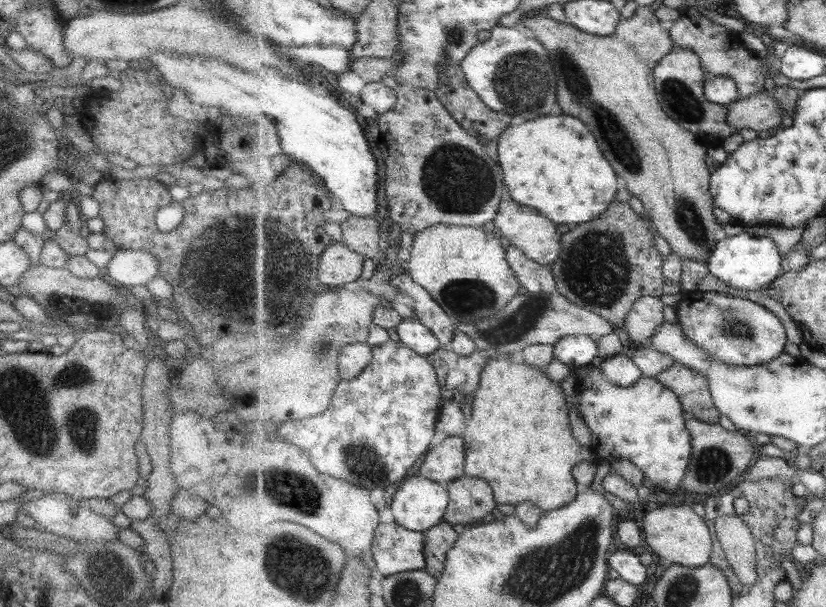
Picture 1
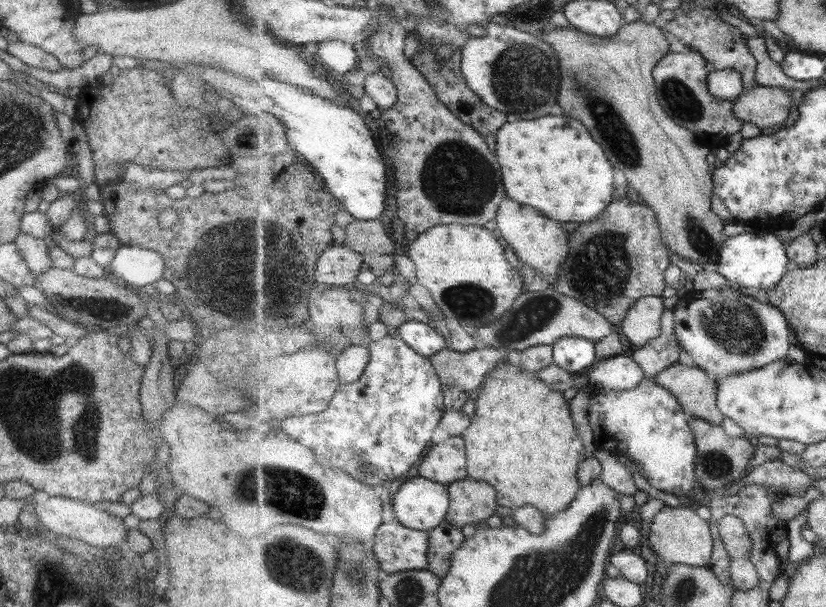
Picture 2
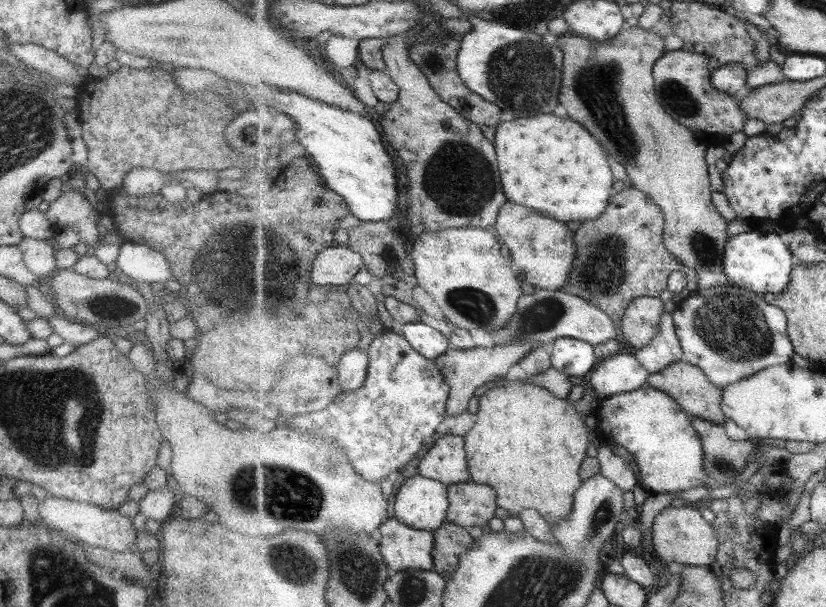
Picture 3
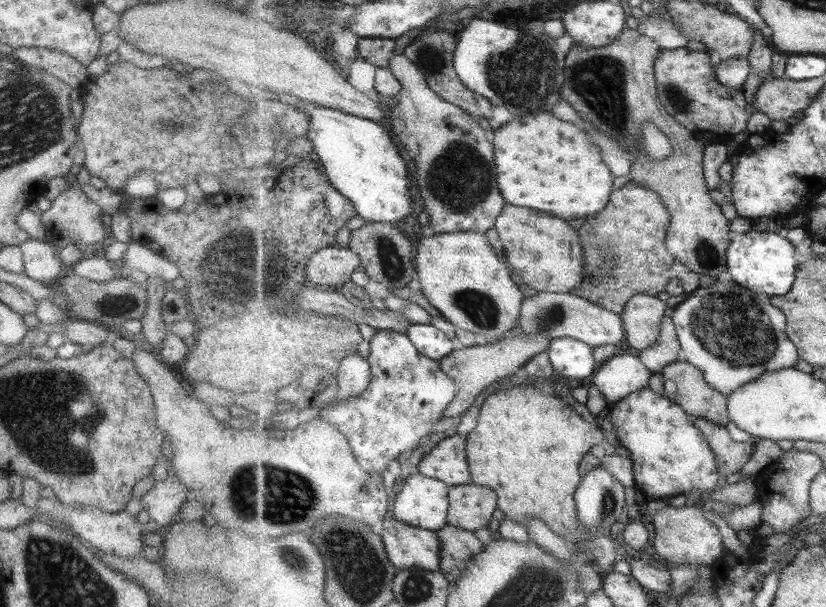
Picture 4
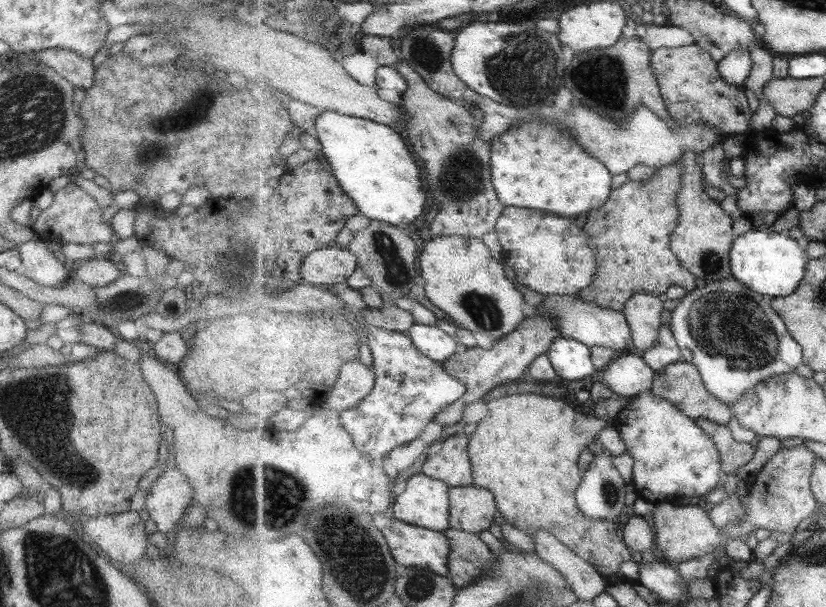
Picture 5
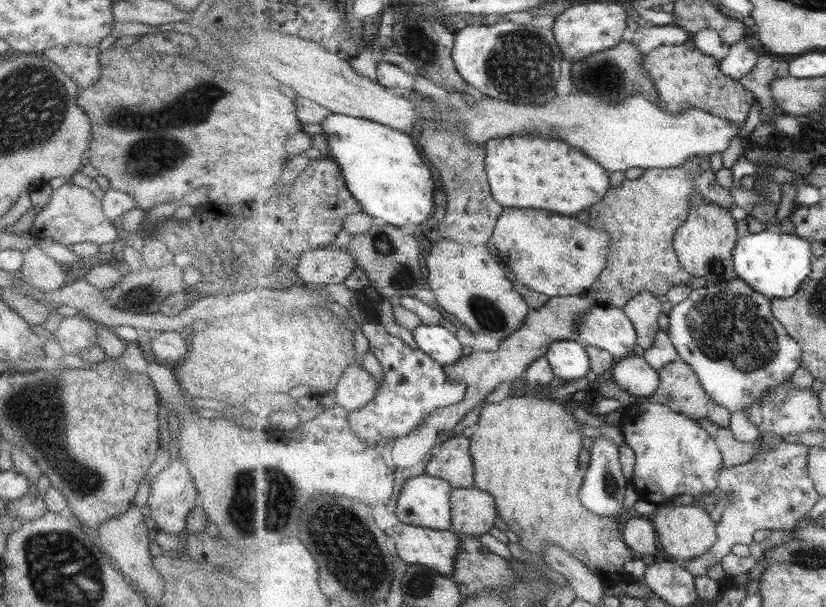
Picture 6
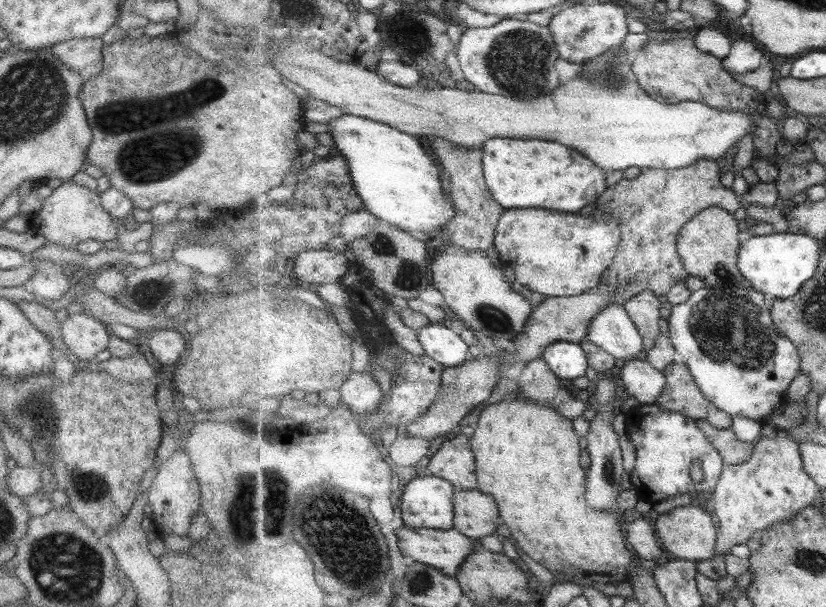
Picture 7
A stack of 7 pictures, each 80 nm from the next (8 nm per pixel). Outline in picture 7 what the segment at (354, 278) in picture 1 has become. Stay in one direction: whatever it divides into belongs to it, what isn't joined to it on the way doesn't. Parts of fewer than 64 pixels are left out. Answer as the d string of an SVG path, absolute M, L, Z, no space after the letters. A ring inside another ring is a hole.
M340 249L305 251L295 261L293 268L301 280L299 284L333 284L339 283L349 272L349 260Z

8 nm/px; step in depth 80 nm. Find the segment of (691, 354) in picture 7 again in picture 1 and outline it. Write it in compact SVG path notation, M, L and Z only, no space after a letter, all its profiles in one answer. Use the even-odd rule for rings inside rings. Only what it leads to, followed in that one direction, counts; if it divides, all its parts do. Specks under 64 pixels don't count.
M692 291L678 305L679 321L687 340L709 352L713 360L728 365L755 366L770 363L785 354L786 326L765 304L726 293Z

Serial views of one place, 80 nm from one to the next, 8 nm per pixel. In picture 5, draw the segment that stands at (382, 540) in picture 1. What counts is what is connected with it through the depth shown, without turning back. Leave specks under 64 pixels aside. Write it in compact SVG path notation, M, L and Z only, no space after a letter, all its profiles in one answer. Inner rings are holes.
M392 518L389 525L381 529L386 536L394 559L404 567L422 566L443 576L449 576L450 537L445 532L437 532L419 525L409 524Z

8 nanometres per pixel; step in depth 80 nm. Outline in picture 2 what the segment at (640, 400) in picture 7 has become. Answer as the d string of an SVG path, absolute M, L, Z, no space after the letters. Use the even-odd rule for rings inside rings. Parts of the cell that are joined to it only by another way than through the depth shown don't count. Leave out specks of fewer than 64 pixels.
M629 356L610 357L589 371L589 385L603 390L629 391L646 378L645 371Z

